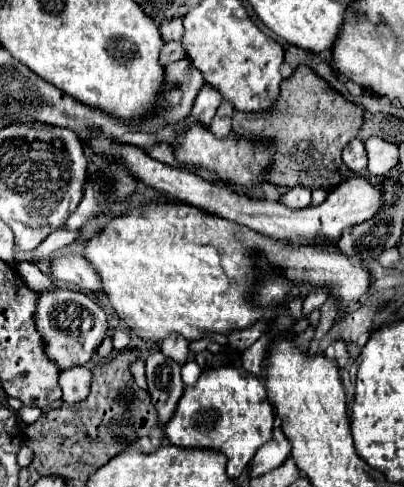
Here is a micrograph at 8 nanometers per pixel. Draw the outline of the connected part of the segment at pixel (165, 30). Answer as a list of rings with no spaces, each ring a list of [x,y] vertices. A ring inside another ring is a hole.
[[[173,18],[171,22],[161,22],[159,24],[159,30],[161,30],[161,38],[163,42],[171,42],[171,40],[179,40],[181,34],[183,34],[183,24],[181,24],[181,18]]]

